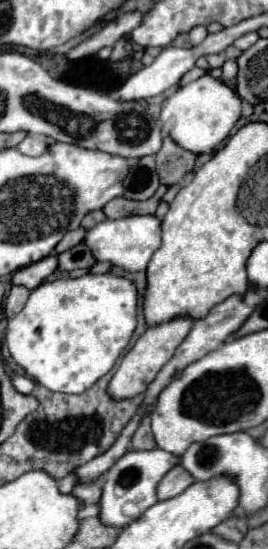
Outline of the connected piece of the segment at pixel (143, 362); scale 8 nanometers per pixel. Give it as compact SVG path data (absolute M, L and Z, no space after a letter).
M176 317L176 319L168 321L168 323L160 323L160 325L148 327L142 333L142 337L132 345L132 349L122 357L114 377L110 379L110 385L108 385L110 397L114 397L116 401L122 401L122 399L136 397L138 393L144 393L146 387L158 375L158 371L170 361L170 357L174 355L176 347L186 339L186 333L190 331L190 327L192 327L192 319L190 317Z

